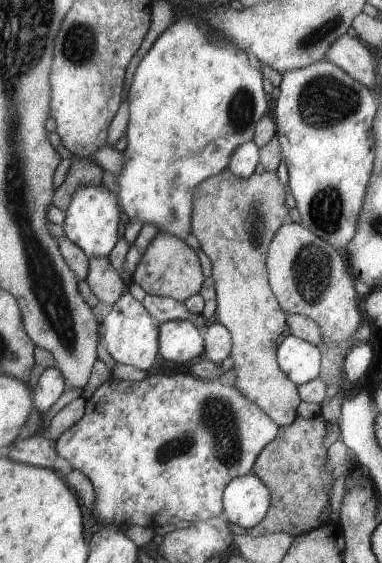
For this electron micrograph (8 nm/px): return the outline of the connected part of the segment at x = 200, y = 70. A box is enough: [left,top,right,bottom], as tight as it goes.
[61,17,268,257]

